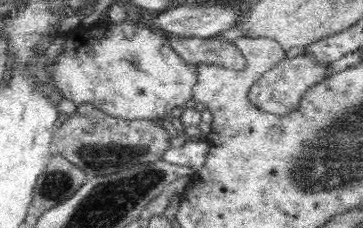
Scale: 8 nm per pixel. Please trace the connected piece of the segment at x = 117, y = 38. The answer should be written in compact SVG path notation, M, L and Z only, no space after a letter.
M98 21L80 27L84 27L84 30L72 30L64 36L67 39L64 56L56 58L48 68L50 82L60 88L62 96L72 100L77 108L82 103L90 103L90 106L96 107L98 111L104 111L116 119L154 121L154 118L171 116L171 110L176 106L184 106L193 97L193 88L197 84L198 71L201 69L197 68L196 64L182 60L177 52L170 48L168 40L162 34L152 32L148 26L138 26L134 22L112 24Z

